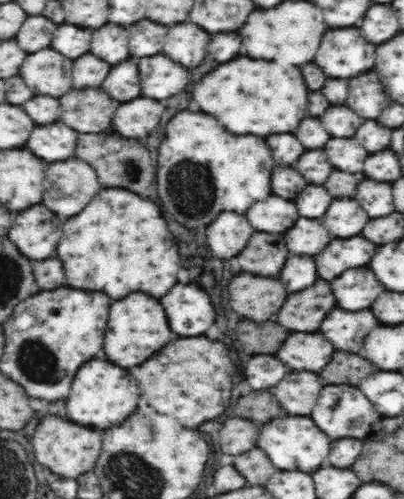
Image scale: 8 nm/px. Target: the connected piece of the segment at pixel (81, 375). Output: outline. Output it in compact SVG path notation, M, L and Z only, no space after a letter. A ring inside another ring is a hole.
M98 359L78 369L78 375L72 383L72 391L66 399L68 419L96 429L108 429L112 425L122 423L128 415L136 411L136 405L138 405L138 389L128 371L116 367L110 361L98 361Z

